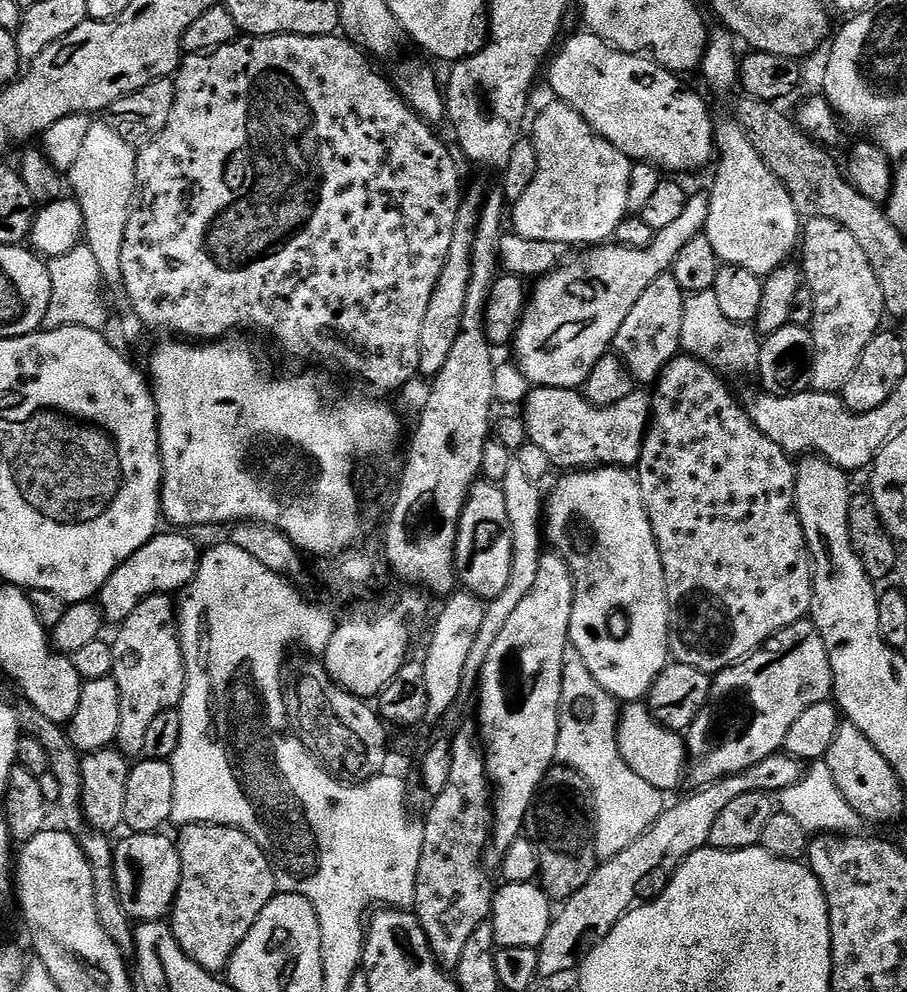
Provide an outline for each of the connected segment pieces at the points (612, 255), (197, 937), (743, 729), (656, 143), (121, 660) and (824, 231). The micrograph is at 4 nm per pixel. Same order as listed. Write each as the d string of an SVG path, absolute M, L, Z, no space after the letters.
M689 195L686 210L682 210L682 218L675 220L671 226L666 226L666 230L655 233L650 246L627 248L615 242L605 242L581 251L584 252L581 256L573 255L560 267L539 277L535 281L536 289L534 287L531 289L514 341L514 349L516 348L514 363L529 385L573 390L583 386L588 380L590 370L598 366L598 358L609 355L610 345L615 341L618 330L622 330L622 322L626 322L626 314L630 314L634 302L642 298L646 286L650 286L654 278L671 269L674 258L678 258L682 246L686 246L690 238L704 232L709 214L707 195Z
M185 824L179 831L176 849L182 862L182 878L170 913L172 933L178 946L202 970L220 974L258 922L258 914L278 894L273 866L258 842L241 828Z
M805 618L785 628L767 650L753 652L748 659L741 660L732 668L723 668L712 676L712 693L708 695L708 705L697 714L686 730L687 783L692 783L693 789L704 788L707 784L746 771L750 766L762 762L762 758L770 758L783 749L786 734L790 734L794 722L798 722L798 718L802 718L810 706L831 696L832 671L830 658L826 654L826 642L822 642L820 631L811 619Z
M580 30L577 36L570 37L562 44L551 57L552 65L551 60L547 65L548 84L556 95L553 97L559 103L569 104L598 135L610 142L610 146L626 154L633 162L647 162L668 174L692 172L695 168L704 168L708 163L713 163L716 133L712 112L698 93L684 88L680 81L683 79L677 73L668 72L641 56L619 52L587 30Z
M168 594L147 596L134 606L134 614L130 614L115 632L116 640L111 641L114 650L111 677L116 681L120 695L116 744L125 756L136 758L143 753L146 729L151 720L158 714L173 711L186 686L188 675L180 645L178 608L173 597Z
M821 216L809 219L802 228L803 283L814 294L814 318L810 325L812 333L812 382L811 391L843 393L846 382L850 382L850 374L858 366L862 358L862 350L870 346L870 338L881 331L883 320L886 320L882 286L878 286L878 278L874 274L874 266L870 266L870 258L862 254L862 246L854 239L854 234L846 230L838 222L827 220Z

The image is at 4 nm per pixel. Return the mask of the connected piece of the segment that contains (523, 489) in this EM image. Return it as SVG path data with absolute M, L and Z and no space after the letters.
M514 462L510 470L506 470L506 478L502 482L506 494L506 518L510 518L510 534L512 535L512 561L510 562L510 580L506 582L506 590L498 594L498 598L487 601L482 618L482 626L478 630L478 638L474 642L474 650L470 650L469 665L480 669L484 664L486 654L490 654L490 646L494 646L494 638L498 638L498 630L514 614L514 606L522 602L522 598L534 586L534 574L538 572L538 562L542 555L542 513L546 508L546 500L540 496L540 488L528 477L526 469L520 462Z

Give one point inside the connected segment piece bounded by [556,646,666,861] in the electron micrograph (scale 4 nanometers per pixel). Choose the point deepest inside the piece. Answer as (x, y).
(626, 806)

